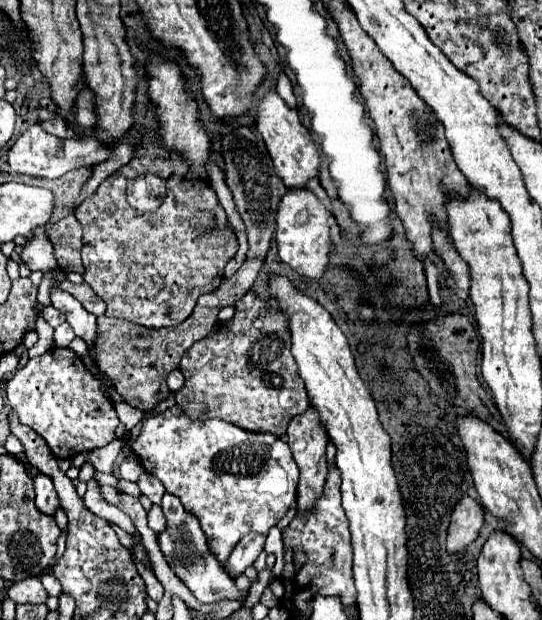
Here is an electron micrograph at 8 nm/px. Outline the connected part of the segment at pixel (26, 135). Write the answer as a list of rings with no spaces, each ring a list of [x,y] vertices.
[[[34,123],[14,141],[12,149],[8,151],[8,163],[18,173],[44,177],[44,179],[56,179],[56,177],[62,177],[64,173],[72,171],[74,167],[98,165],[98,163],[106,161],[110,155],[112,155],[112,147],[102,143],[96,137],[82,137],[82,139],[78,139],[78,137],[70,135],[66,139],[58,139],[58,137],[46,133],[42,123]]]

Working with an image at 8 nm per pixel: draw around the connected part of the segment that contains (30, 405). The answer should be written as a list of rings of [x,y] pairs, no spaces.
[[[54,347],[48,353],[30,359],[8,381],[6,395],[20,421],[44,437],[58,459],[70,459],[76,453],[104,447],[116,437],[120,419],[112,403],[104,397],[100,381],[70,349]]]

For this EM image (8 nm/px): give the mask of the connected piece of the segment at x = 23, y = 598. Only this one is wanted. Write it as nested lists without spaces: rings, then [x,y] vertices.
[[[32,577],[32,579],[24,579],[24,581],[14,583],[8,589],[8,597],[14,603],[44,603],[48,593],[46,593],[44,585],[40,583],[40,579]]]

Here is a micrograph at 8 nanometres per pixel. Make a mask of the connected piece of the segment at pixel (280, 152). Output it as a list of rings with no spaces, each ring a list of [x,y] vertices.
[[[268,91],[256,111],[256,131],[262,135],[268,153],[272,157],[272,163],[276,167],[276,173],[282,177],[286,187],[306,187],[308,179],[318,175],[318,151],[314,147],[314,141],[308,133],[308,129],[300,123],[298,111],[290,107],[276,91]]]

